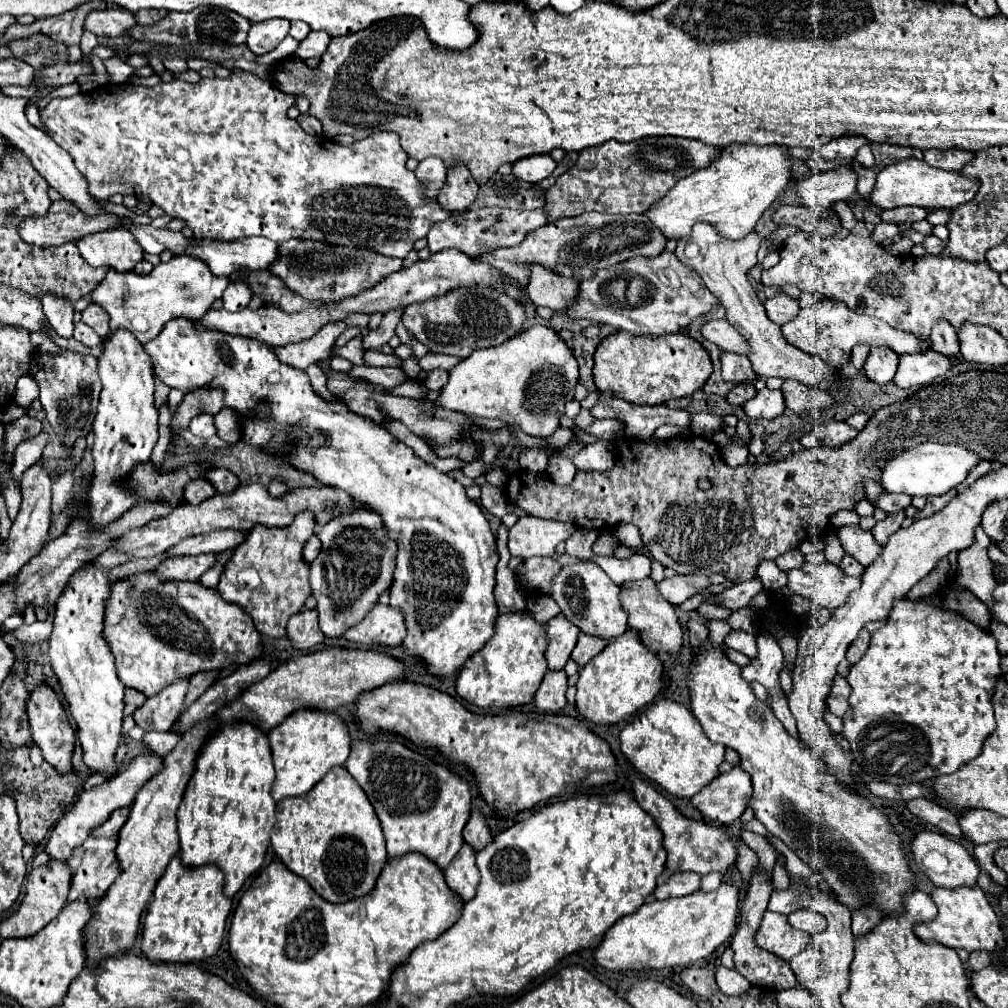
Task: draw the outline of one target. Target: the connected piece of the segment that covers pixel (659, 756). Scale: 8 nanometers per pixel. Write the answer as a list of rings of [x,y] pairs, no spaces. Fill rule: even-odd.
[[[669,699],[655,701],[641,711],[621,729],[619,739],[621,753],[631,761],[631,765],[649,781],[657,783],[669,795],[679,799],[691,799],[705,785],[709,785],[719,775],[719,765],[723,763],[725,753],[723,745],[707,739],[699,721],[685,705]]]

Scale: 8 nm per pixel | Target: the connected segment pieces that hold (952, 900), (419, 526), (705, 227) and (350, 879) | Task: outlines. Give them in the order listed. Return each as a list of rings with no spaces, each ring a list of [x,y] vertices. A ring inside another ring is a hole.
[[[959,887],[959,889],[935,889],[931,893],[939,915],[929,925],[917,925],[915,935],[921,941],[935,941],[951,949],[965,951],[987,951],[997,953],[1005,949],[1005,935],[1001,929],[1001,921],[995,915],[993,907],[987,901],[987,895],[979,887]]]
[[[173,319],[169,321],[163,331],[151,339],[149,343],[143,345],[145,353],[151,357],[151,363],[153,363],[153,373],[169,387],[175,387],[175,389],[181,389],[183,393],[191,393],[195,389],[223,389],[223,407],[229,407],[237,413],[237,427],[241,431],[241,441],[245,445],[251,445],[251,447],[257,447],[257,449],[269,449],[269,443],[271,443],[271,427],[283,427],[283,425],[291,425],[291,427],[299,427],[301,429],[301,435],[297,437],[295,441],[295,449],[289,451],[289,459],[291,459],[291,465],[297,469],[297,471],[303,471],[311,477],[315,477],[317,481],[325,483],[325,485],[331,485],[331,487],[339,487],[343,491],[347,491],[355,501],[361,501],[365,505],[369,505],[375,513],[379,513],[383,517],[383,523],[389,531],[389,537],[397,543],[397,567],[395,567],[395,581],[389,589],[389,597],[391,597],[391,607],[399,607],[403,609],[403,619],[407,623],[407,635],[401,643],[403,651],[407,657],[419,661],[425,665],[425,671],[429,675],[439,675],[439,677],[447,677],[447,675],[453,675],[457,673],[463,663],[473,657],[477,651],[481,651],[481,647],[493,637],[493,631],[495,631],[495,619],[497,619],[497,605],[495,605],[495,599],[493,599],[493,589],[495,589],[495,565],[499,561],[499,555],[497,555],[497,545],[495,545],[495,535],[491,533],[491,527],[485,519],[485,515],[481,513],[481,509],[477,507],[475,501],[471,501],[465,493],[465,487],[455,483],[449,475],[429,467],[423,459],[419,459],[411,447],[407,447],[405,443],[401,443],[397,437],[393,437],[387,429],[383,429],[379,423],[367,419],[367,417],[361,417],[353,411],[347,409],[347,405],[343,403],[329,403],[325,399],[319,397],[317,391],[313,391],[311,383],[309,383],[309,377],[305,371],[301,369],[295,369],[291,365],[285,365],[277,359],[277,355],[273,353],[271,347],[267,347],[265,343],[257,343],[255,339],[245,339],[245,337],[233,337],[233,335],[227,335],[227,333],[219,333],[219,331],[203,331],[203,333],[197,333],[195,331],[195,323],[189,321],[189,319]],[[259,403],[267,403],[267,413],[269,415],[261,415],[261,409],[257,407]],[[437,557],[443,557],[443,563],[439,567],[439,573],[437,573]]]
[[[695,223],[691,237],[689,239],[681,239],[677,243],[675,255],[679,257],[681,263],[693,267],[703,283],[707,285],[707,289],[719,299],[719,305],[725,309],[727,313],[727,321],[741,333],[741,337],[751,345],[751,351],[747,353],[753,371],[759,377],[781,377],[781,379],[795,379],[799,383],[805,383],[811,389],[817,391],[829,391],[837,381],[841,381],[841,375],[837,375],[835,369],[827,367],[827,363],[823,363],[823,359],[807,355],[803,351],[799,351],[797,347],[789,345],[783,335],[779,333],[779,325],[771,323],[765,315],[765,309],[761,305],[761,301],[755,295],[755,289],[751,287],[751,283],[747,281],[747,271],[757,263],[757,249],[759,249],[761,237],[751,231],[745,239],[739,241],[725,241],[713,225],[709,223]],[[687,243],[697,243],[699,245],[699,255],[685,255],[685,247]]]
[[[345,767],[331,769],[309,793],[301,797],[287,797],[277,803],[277,823],[271,833],[271,847],[289,871],[303,877],[313,891],[329,903],[347,903],[367,895],[375,887],[375,881],[387,863],[379,819],[367,795],[363,795],[363,789],[355,783],[355,779],[351,779]]]

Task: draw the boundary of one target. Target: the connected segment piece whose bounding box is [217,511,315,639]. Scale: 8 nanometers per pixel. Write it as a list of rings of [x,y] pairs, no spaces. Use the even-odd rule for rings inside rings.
[[[305,511],[295,517],[289,527],[255,527],[245,541],[235,549],[231,561],[221,573],[217,591],[229,603],[243,607],[251,617],[259,633],[267,637],[283,637],[287,619],[303,609],[309,589],[309,565],[303,563],[303,543],[315,533],[315,517]]]

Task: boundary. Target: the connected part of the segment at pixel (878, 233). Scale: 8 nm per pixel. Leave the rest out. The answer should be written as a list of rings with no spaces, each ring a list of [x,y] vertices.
[[[881,221],[881,223],[877,223],[875,231],[871,233],[871,239],[873,239],[877,245],[883,245],[885,239],[893,239],[897,233],[899,233],[899,225],[895,225],[895,223],[887,223],[887,221]]]

